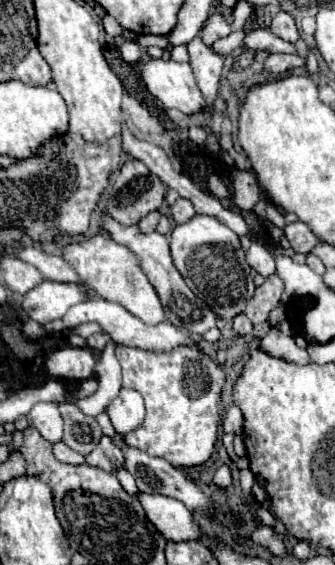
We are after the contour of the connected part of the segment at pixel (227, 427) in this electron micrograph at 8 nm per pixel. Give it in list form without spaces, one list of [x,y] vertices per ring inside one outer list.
[[[232,404],[228,408],[222,426],[224,426],[224,432],[232,432],[232,434],[236,434],[236,430],[242,430],[242,412],[238,406]]]

